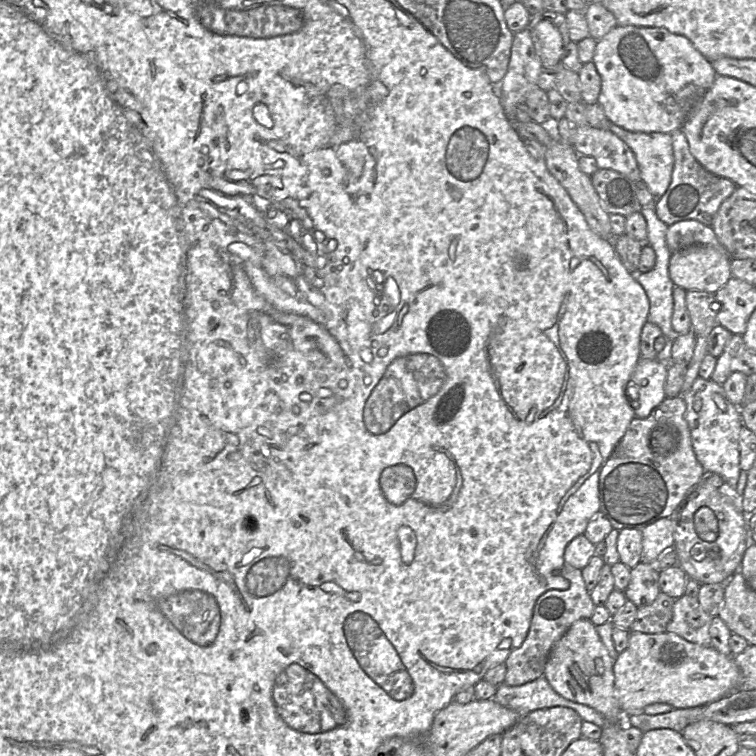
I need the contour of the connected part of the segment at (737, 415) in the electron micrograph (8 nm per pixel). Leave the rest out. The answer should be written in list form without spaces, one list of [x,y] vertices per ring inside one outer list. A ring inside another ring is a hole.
[[[699,376],[690,390],[682,393],[682,396],[686,403],[685,419],[690,429],[697,460],[706,472],[720,475],[725,481],[726,490],[733,493],[741,472],[739,450],[739,436],[743,426],[741,409],[730,402],[722,385]]]

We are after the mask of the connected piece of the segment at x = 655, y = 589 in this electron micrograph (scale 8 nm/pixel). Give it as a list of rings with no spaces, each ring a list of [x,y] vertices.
[[[640,561],[630,570],[630,581],[624,593],[638,608],[650,605],[660,593],[659,570],[656,564]]]

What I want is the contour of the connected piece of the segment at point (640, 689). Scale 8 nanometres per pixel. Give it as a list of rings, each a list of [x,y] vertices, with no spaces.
[[[630,632],[628,646],[621,652],[616,658],[613,665],[614,673],[614,696],[617,699],[620,708],[624,713],[643,713],[643,709],[653,703],[666,703],[671,705],[673,708],[691,708],[696,706],[704,706],[709,703],[715,702],[732,693],[738,687],[738,681],[740,678],[740,670],[734,661],[733,655],[724,655],[718,652],[712,646],[704,647],[699,644],[695,644],[685,640],[679,635],[672,632],[664,632],[658,634],[646,634],[640,632]]]

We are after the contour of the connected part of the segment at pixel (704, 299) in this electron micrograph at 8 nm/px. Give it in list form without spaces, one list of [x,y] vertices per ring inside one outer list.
[[[689,290],[686,292],[686,306],[690,315],[692,331],[696,336],[708,337],[717,324],[718,302],[715,294]]]

